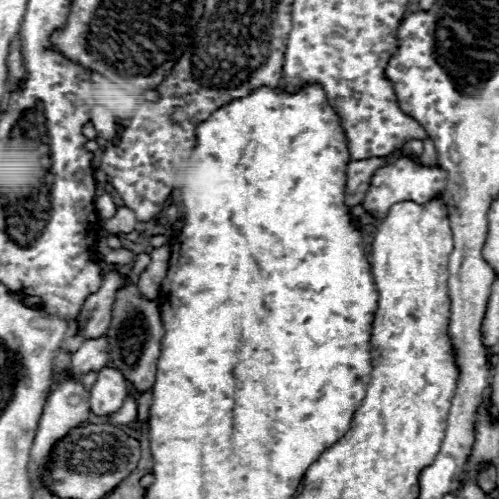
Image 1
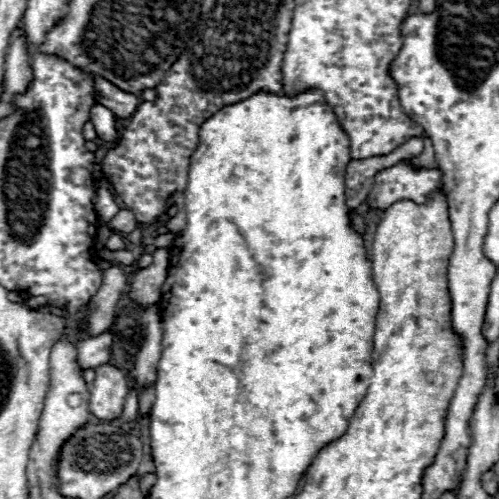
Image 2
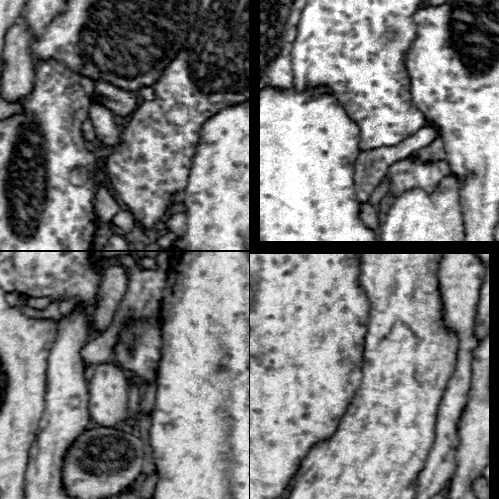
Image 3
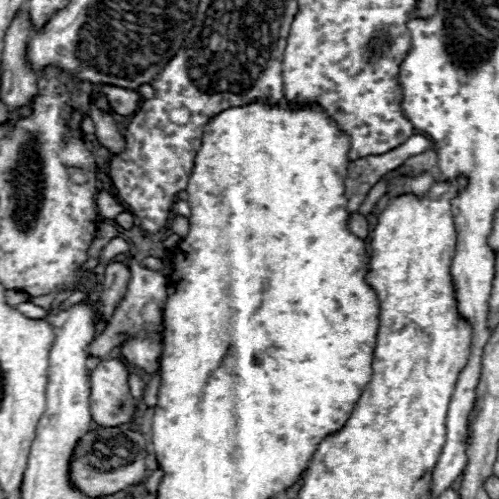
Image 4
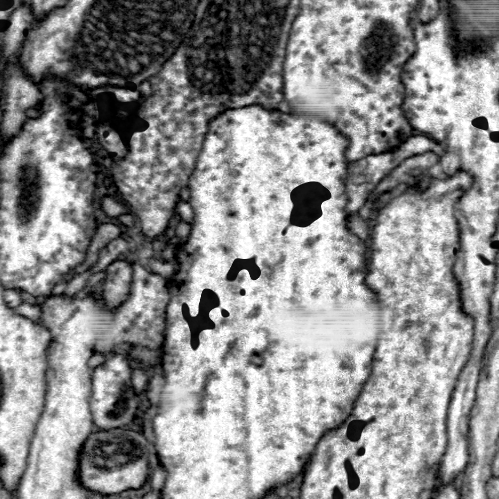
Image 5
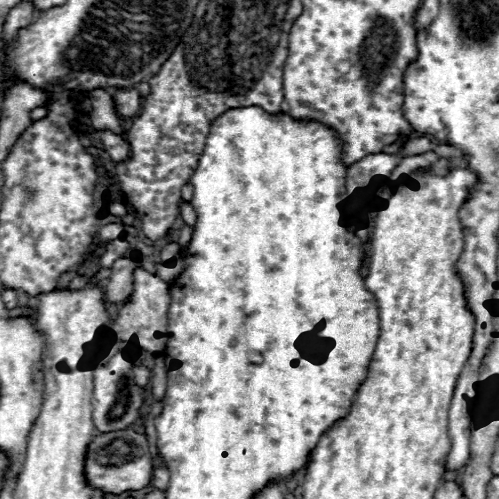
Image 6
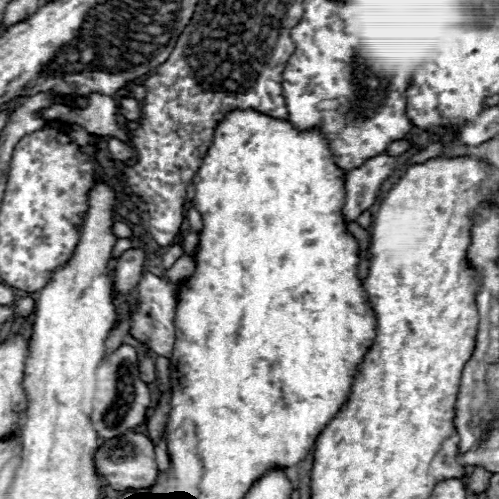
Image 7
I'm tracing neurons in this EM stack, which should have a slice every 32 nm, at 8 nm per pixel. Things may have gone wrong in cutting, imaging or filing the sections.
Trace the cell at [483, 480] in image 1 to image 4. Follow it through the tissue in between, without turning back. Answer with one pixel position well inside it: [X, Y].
[495, 487]

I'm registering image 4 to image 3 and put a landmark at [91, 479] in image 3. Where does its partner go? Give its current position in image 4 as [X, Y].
[92, 477]

